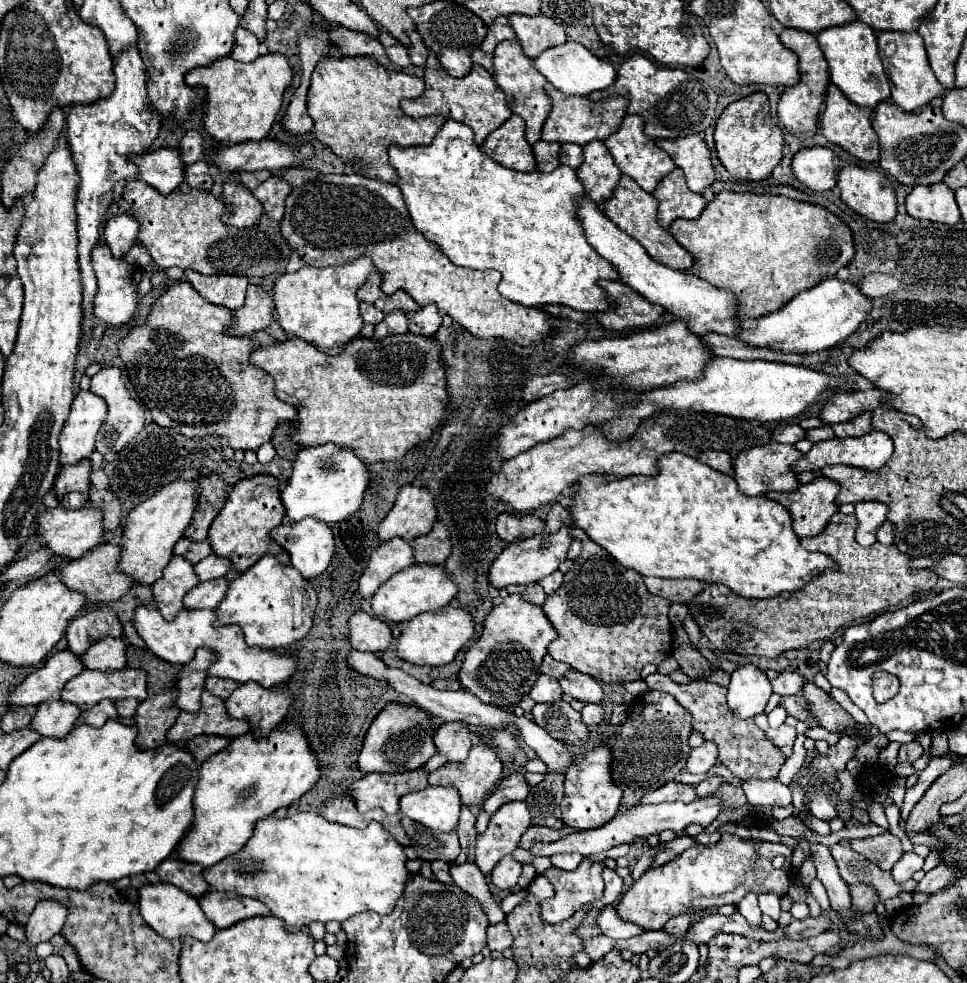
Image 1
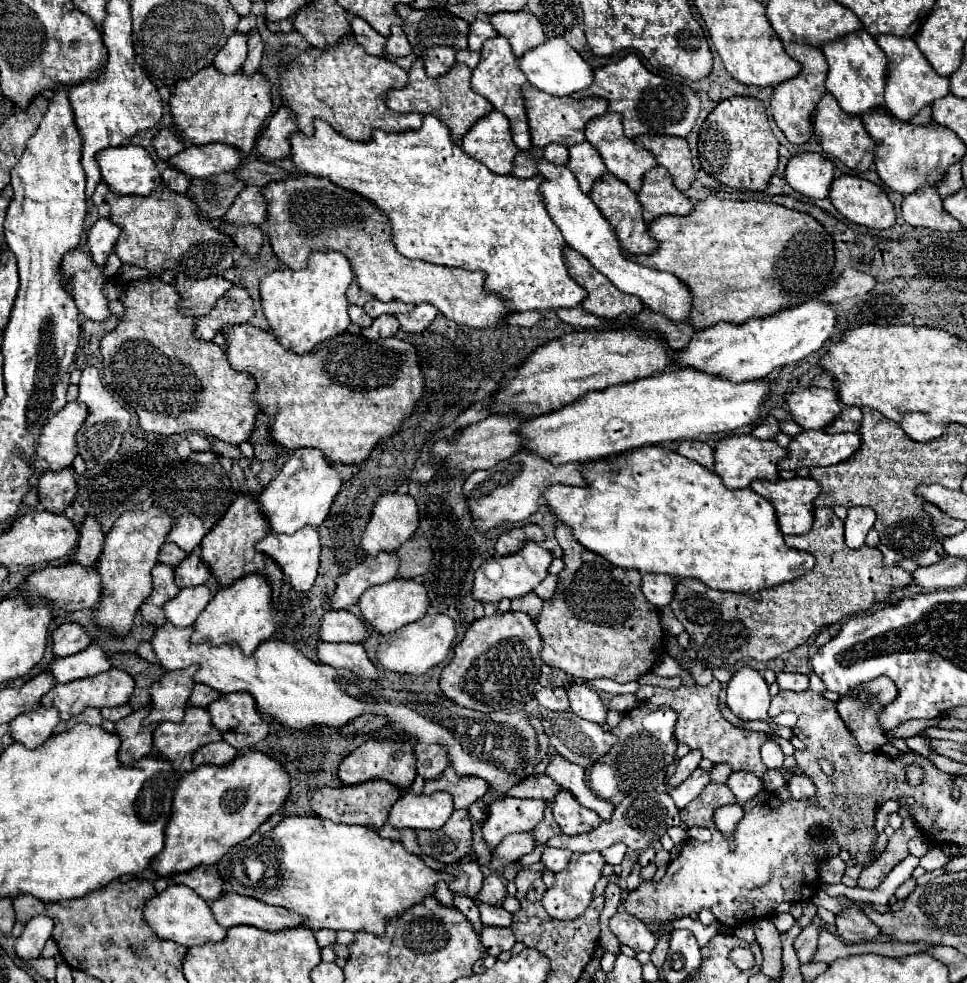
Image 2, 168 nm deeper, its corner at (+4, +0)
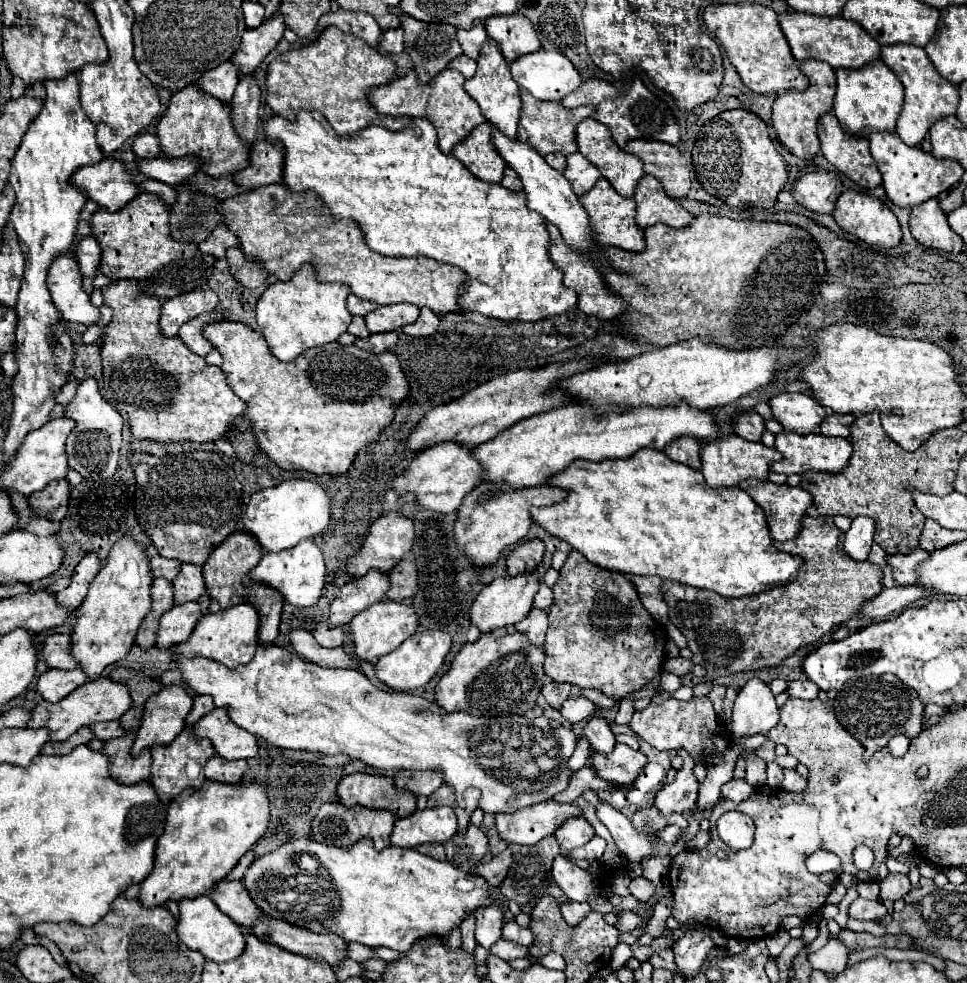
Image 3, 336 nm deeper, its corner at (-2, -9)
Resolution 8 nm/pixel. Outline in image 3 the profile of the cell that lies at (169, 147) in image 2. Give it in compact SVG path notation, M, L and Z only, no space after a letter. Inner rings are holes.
M142 134L142 136L138 136L134 140L134 144L132 144L132 150L136 152L138 158L160 158L160 156L164 156L156 134Z

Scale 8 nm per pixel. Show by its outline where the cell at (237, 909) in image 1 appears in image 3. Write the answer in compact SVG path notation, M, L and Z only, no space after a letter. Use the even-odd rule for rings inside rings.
M270 916L258 918L250 928L250 934L260 940L272 942L288 952L302 954L314 960L320 958L330 966L336 966L342 958L346 958L346 940L342 940L340 936L334 936L332 932L316 934L308 928L300 928L284 920L274 920Z

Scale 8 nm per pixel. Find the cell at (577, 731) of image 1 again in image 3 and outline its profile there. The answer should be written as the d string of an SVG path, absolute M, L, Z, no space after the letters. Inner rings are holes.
M616 744L614 750L608 754L590 750L590 766L594 768L594 772L608 782L616 782L624 786L636 780L636 776L642 772L646 762L648 760L640 750L632 750L626 744Z

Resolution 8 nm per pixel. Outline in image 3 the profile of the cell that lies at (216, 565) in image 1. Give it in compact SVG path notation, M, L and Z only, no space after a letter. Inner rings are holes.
M182 564L182 570L174 578L172 586L174 586L176 604L198 600L206 590L204 578L202 578L202 568L196 564Z

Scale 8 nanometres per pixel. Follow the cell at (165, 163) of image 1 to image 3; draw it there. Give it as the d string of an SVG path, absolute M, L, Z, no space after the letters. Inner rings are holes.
M104 158L94 166L80 168L74 172L74 182L86 190L90 200L98 202L110 212L118 212L142 192L126 164L116 158Z

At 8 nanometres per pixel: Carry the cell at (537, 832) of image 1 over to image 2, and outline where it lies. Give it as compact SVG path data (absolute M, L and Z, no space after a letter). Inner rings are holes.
M514 833L502 839L502 843L496 847L496 851L492 853L492 861L490 861L490 869L492 871L500 871L504 865L518 861L520 857L524 857L526 853L534 851L534 839L532 833Z

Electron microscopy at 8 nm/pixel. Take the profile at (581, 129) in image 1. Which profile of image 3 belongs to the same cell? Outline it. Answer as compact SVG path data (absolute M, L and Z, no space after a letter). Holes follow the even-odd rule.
M520 88L520 98L522 98L522 114L520 114L520 126L518 126L520 142L528 142L540 156L546 156L550 152L562 152L564 156L578 152L576 126L578 126L578 122L582 122L594 114L592 106L582 106L582 108L570 110L570 108L564 108L560 102L536 100L524 88Z

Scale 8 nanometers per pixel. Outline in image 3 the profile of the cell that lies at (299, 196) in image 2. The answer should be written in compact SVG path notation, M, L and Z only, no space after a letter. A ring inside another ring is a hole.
M268 184L260 186L256 190L238 194L234 198L228 198L220 204L220 212L226 214L224 222L230 226L230 230L240 238L240 248L244 254L252 260L262 260L264 268L274 274L278 280L290 280L294 272L302 266L302 262L310 262L318 266L318 280L322 282L346 282L350 284L352 292L358 294L362 300L376 302L380 306L390 304L414 304L418 308L430 308L436 314L448 314L448 312L460 312L460 292L466 288L466 272L450 266L450 264L438 264L434 260L426 260L422 256L416 258L388 258L374 250L370 250L364 244L364 234L360 226L354 220L334 220L328 206L320 200L318 194L306 190L306 192L294 192L288 190L286 184Z

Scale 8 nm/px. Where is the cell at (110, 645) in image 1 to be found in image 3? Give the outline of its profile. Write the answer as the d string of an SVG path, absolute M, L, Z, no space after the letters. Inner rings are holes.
M82 668L74 670L48 670L38 678L38 692L48 702L58 702L70 692L74 692L78 686L86 684L88 676Z

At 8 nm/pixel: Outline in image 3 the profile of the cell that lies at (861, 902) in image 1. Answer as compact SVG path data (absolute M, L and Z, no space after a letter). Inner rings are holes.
M888 874L880 882L880 900L900 900L910 892L908 874Z

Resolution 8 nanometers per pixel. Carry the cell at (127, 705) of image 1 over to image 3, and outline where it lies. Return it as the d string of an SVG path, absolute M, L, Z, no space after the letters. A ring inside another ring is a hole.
M114 720L114 722L96 722L96 724L92 724L92 730L94 730L96 738L100 738L100 740L118 738L126 732L118 720Z

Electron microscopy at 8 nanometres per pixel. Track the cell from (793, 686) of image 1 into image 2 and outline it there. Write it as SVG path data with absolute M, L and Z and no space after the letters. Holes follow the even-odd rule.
M778 673L776 683L780 685L780 689L788 689L788 691L806 691L808 689L808 677L800 675L800 673Z

